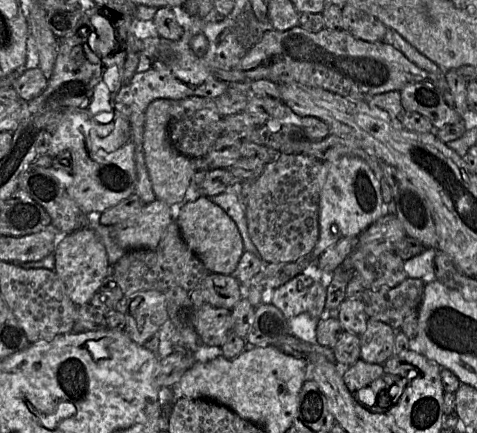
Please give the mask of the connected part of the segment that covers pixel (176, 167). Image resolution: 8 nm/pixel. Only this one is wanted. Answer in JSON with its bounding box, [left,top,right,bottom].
[143,99,194,208]

